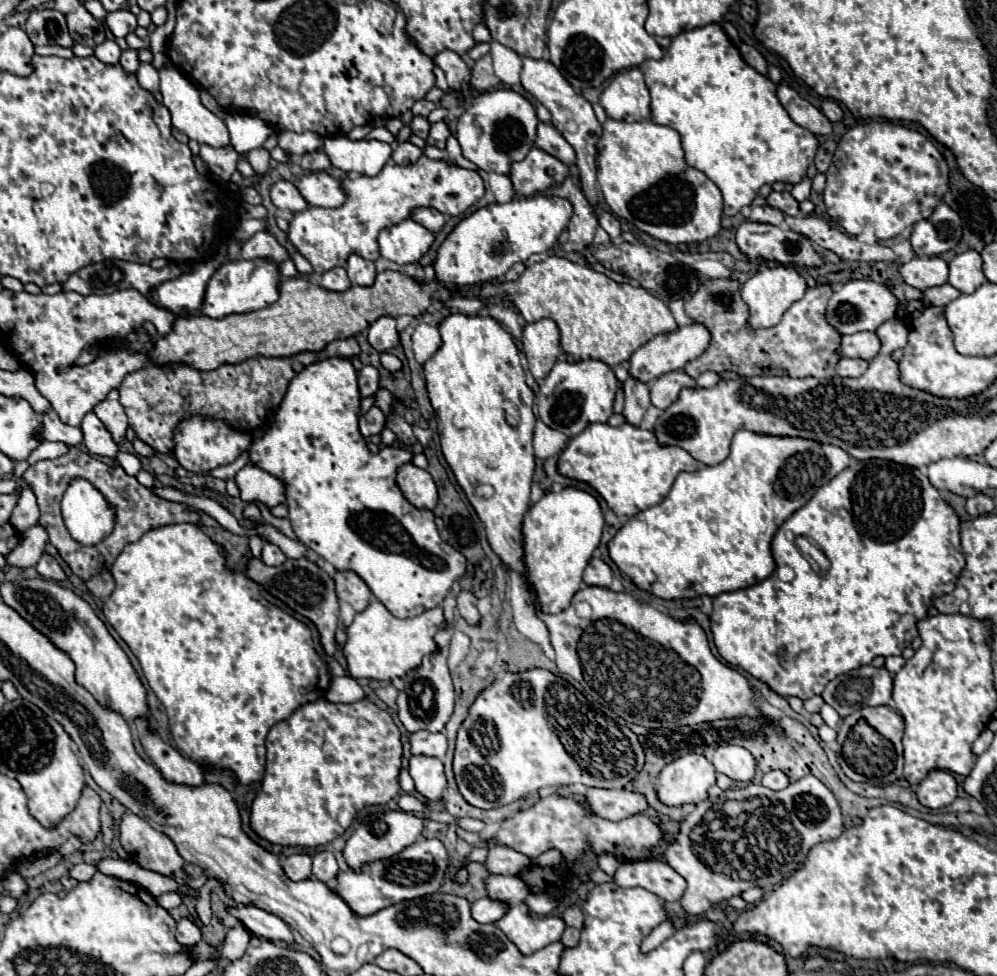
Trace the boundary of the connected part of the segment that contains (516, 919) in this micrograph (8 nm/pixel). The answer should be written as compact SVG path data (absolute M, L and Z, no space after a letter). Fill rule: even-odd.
M488 873L486 879L484 879L484 885L486 885L486 891L488 891L488 897L506 905L506 915L502 919L498 919L494 925L498 929L502 929L506 933L506 937L524 953L524 955L530 955L534 951L540 951L542 947L548 947L550 943L556 943L560 941L566 925L560 921L560 917L554 917L554 915L530 915L528 907L526 907L526 883L520 879L520 877L512 877L512 875L498 875L498 873Z

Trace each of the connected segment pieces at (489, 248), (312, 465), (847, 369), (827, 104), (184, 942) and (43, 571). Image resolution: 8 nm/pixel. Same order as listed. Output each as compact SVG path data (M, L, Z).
M530 197L530 199L512 199L510 203L492 203L492 207L482 207L474 211L470 217L462 219L454 231L444 239L444 243L438 249L438 255L432 263L436 271L436 279L452 285L480 285L486 283L488 279L502 279L504 273L514 265L514 263L524 263L530 255L534 253L544 253L548 251L556 241L558 235L566 229L566 223L570 221L572 215L572 205L566 199L560 197Z
M334 357L312 363L290 381L274 423L264 437L252 439L250 463L284 481L288 517L304 545L330 561L338 571L350 569L358 573L394 617L414 617L442 603L452 583L464 575L466 559L440 539L434 513L414 507L398 489L394 481L396 469L410 463L412 453L404 447L384 447L372 455L358 431L358 411L360 393L350 359Z
M842 359L836 367L836 373L840 377L858 377L866 371L866 367L868 367L868 361L864 359Z
M824 99L824 101L822 101L822 113L824 113L830 121L840 121L840 119L842 119L842 109L838 107L836 101L830 101L830 99Z
M180 919L178 921L178 931L176 931L176 939L182 947L194 947L196 943L200 943L202 933L200 929L190 921L190 919Z
M46 553L40 557L40 561L36 565L36 571L40 573L40 577L50 579L50 581L64 581L66 579L60 563L52 555L46 555Z

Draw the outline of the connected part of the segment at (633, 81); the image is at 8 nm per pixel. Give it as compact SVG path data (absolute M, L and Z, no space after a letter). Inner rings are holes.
M638 67L620 71L600 95L600 105L608 117L622 121L650 119L650 93Z

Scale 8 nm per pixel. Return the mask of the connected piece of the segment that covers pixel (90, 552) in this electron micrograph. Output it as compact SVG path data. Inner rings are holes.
M70 447L70 451L66 455L60 455L52 461L38 461L36 465L28 467L28 471L22 475L22 479L26 479L30 483L30 487L34 489L34 495L36 495L38 507L40 507L40 525L46 529L50 543L58 549L60 557L66 561L66 565L72 569L72 573L82 577L84 581L92 577L92 559L100 559L102 563L114 561L122 553L122 547L126 543L138 541L150 527L168 525L168 523L198 523L198 515L190 507L186 507L182 503L170 503L166 499L160 499L158 495L150 493L150 489L140 485L136 481L136 477L130 477L122 467L110 467L102 461L96 461L94 457L90 457L88 453L84 453L76 447ZM72 479L90 481L94 485L94 489L98 489L104 495L106 503L114 509L114 529L106 539L102 539L96 545L80 545L78 541L74 541L70 537L70 533L64 525L60 501L62 501L62 495Z

